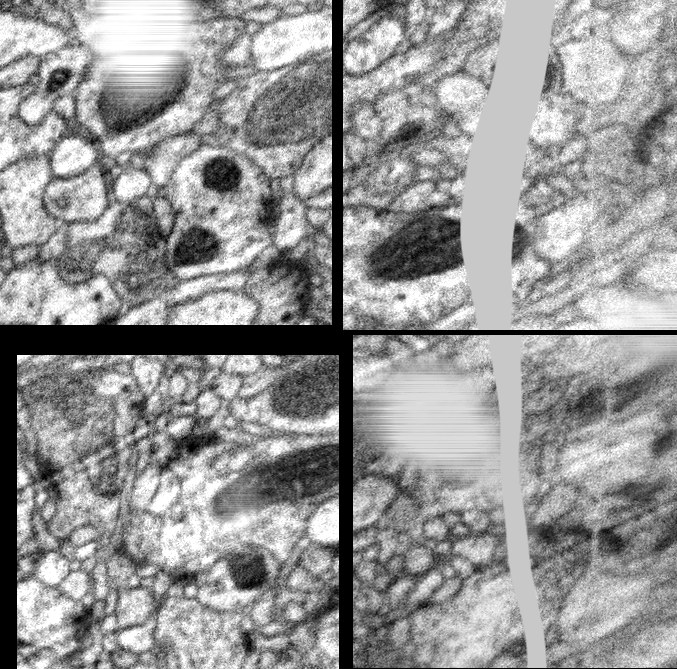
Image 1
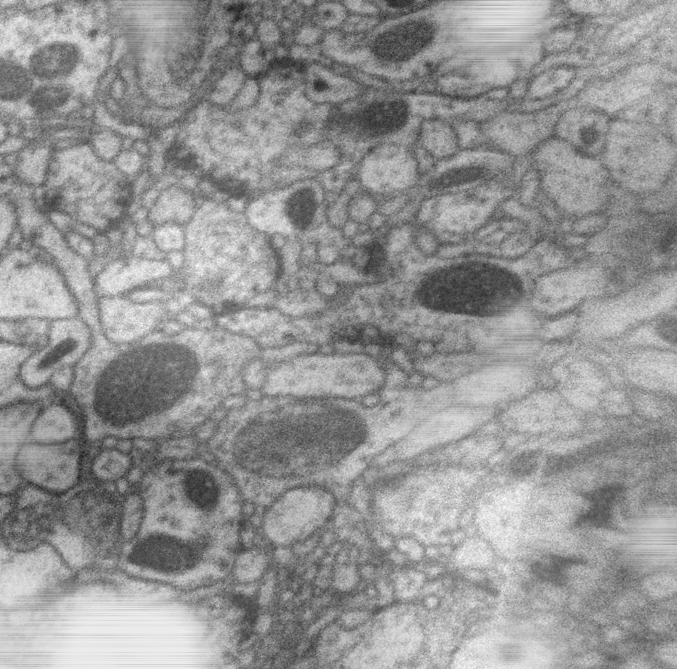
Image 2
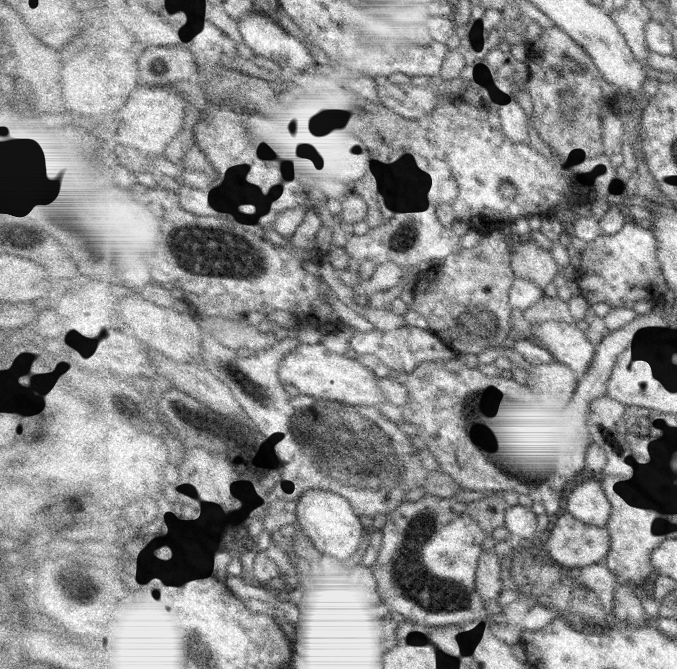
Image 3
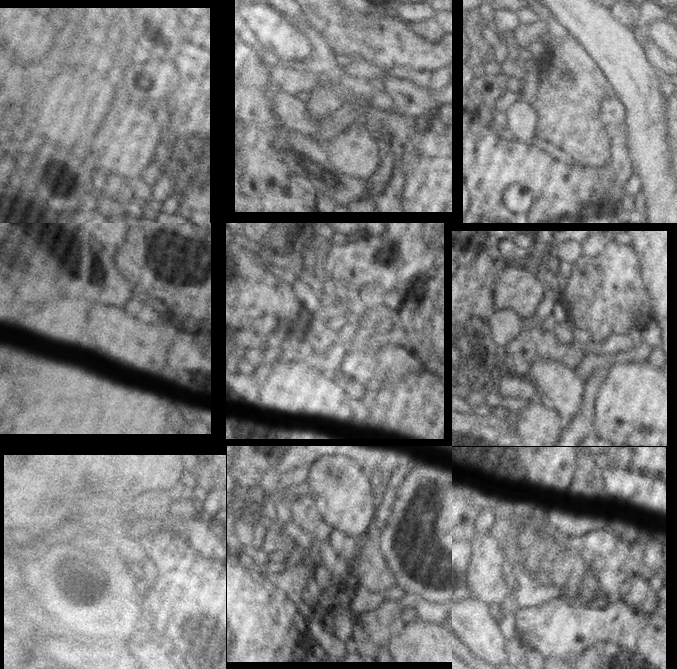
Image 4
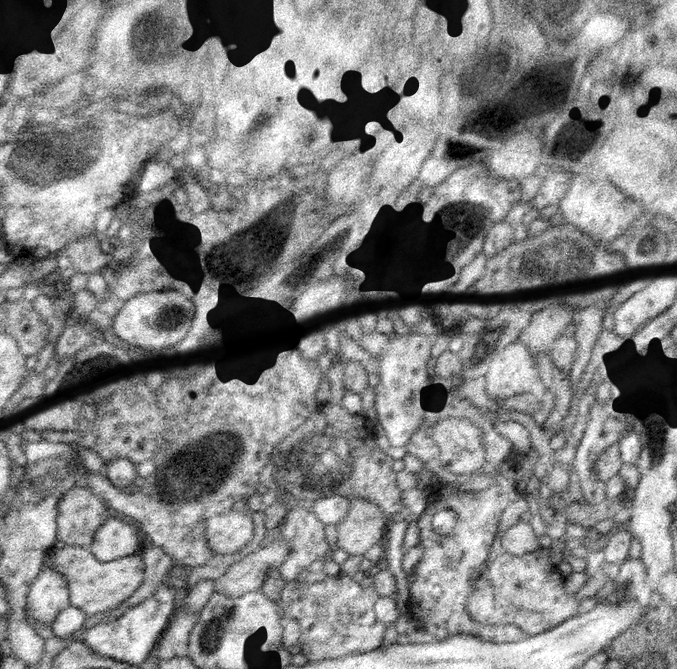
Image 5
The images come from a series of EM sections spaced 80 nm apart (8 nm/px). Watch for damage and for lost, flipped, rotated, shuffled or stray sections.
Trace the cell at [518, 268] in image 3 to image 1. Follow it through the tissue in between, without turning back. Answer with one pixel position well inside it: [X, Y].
[134, 606]

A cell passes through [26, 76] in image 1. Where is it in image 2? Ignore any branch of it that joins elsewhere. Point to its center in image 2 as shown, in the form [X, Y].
[24, 331]

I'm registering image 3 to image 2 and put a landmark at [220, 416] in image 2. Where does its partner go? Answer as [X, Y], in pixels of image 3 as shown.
[428, 446]

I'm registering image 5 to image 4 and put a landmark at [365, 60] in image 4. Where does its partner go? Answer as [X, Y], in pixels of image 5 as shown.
[594, 389]

